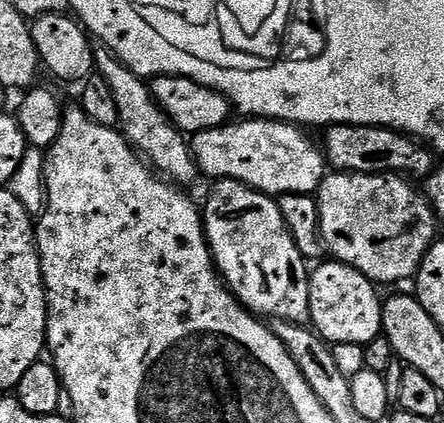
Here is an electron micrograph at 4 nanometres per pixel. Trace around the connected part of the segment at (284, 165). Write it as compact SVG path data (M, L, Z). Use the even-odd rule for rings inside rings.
M265 118L254 120L228 121L225 126L218 126L194 135L190 139L191 155L195 158L195 169L207 180L228 178L237 180L246 186L261 191L262 194L278 196L281 194L310 194L314 195L325 177L325 155L310 138L306 129L290 122L277 122Z

